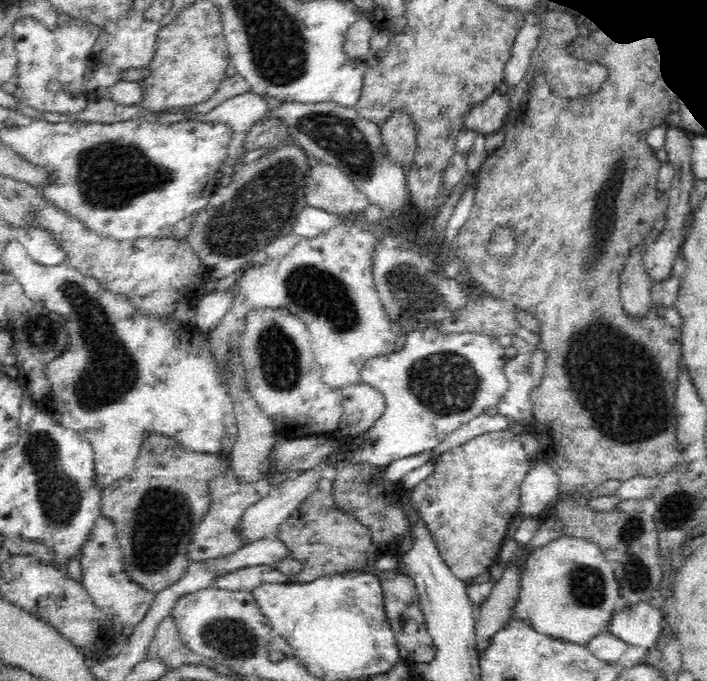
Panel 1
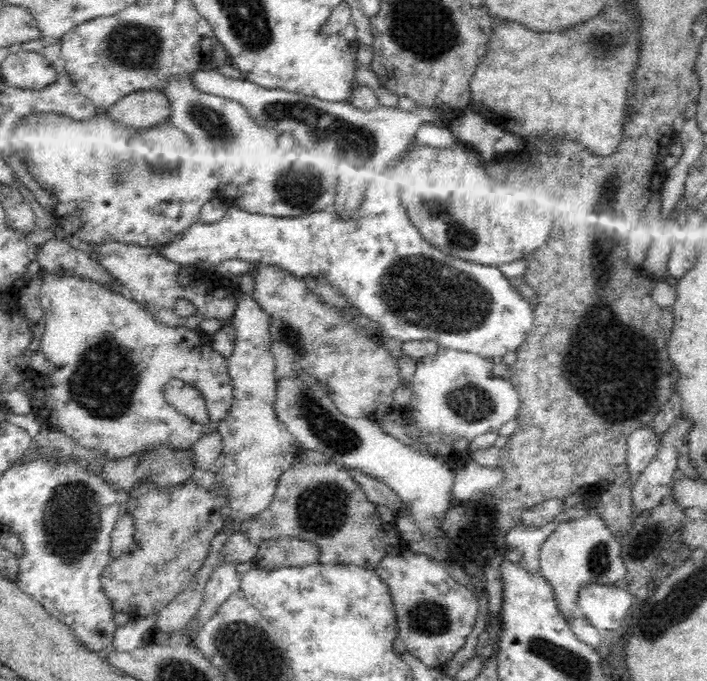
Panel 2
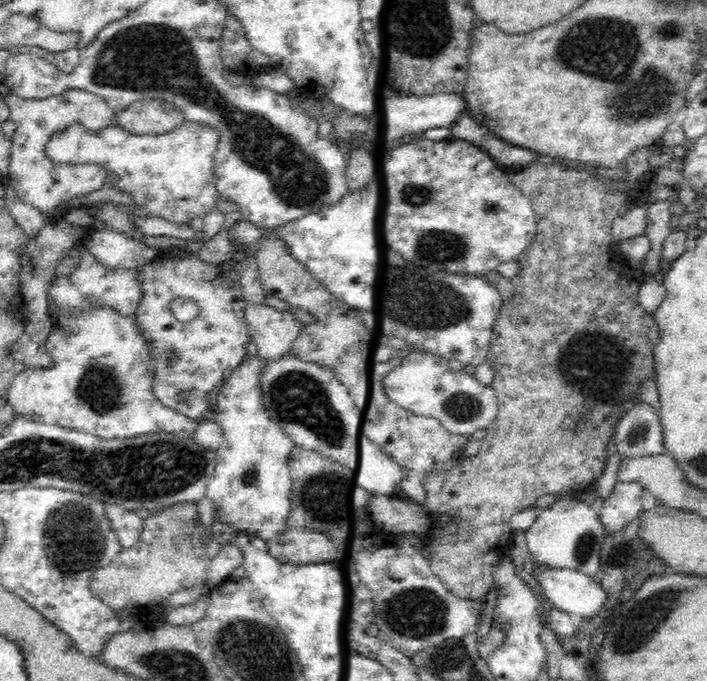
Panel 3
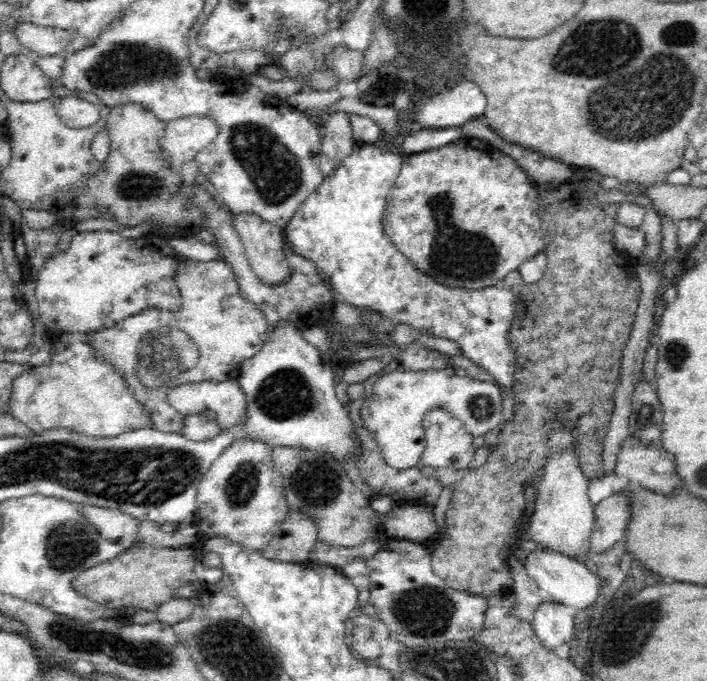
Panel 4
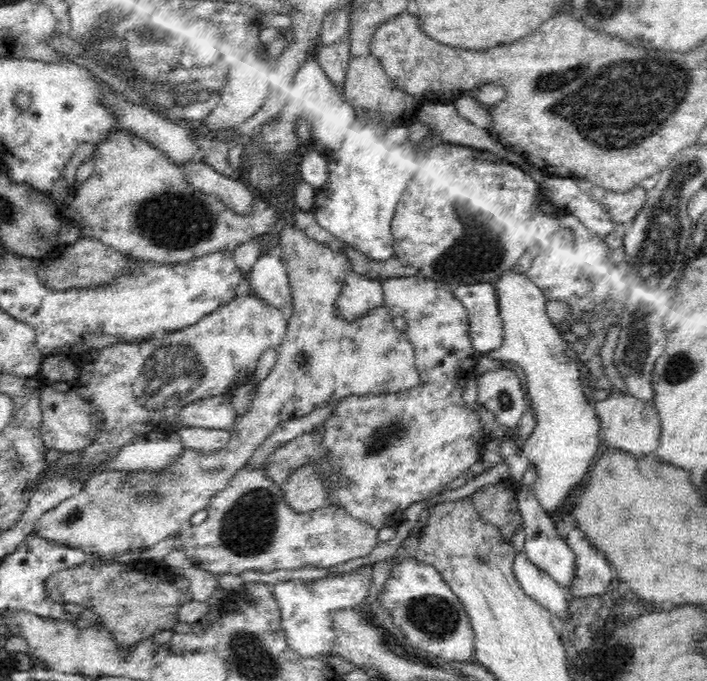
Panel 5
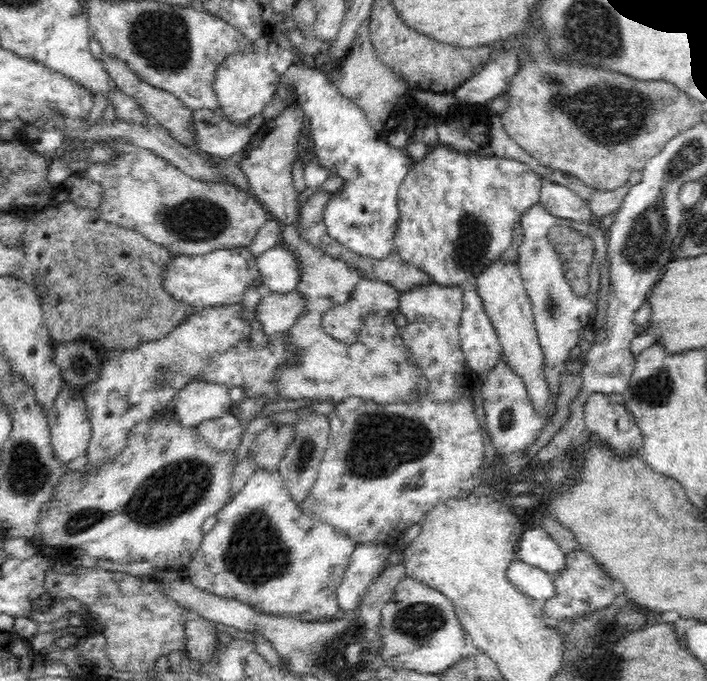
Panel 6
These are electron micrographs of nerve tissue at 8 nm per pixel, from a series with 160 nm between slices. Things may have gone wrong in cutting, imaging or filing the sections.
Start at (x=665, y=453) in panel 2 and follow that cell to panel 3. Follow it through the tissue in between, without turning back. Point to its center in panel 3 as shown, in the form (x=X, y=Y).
(x=622, y=507)

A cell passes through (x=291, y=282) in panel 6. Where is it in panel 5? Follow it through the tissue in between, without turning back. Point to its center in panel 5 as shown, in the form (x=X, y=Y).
(x=270, y=281)

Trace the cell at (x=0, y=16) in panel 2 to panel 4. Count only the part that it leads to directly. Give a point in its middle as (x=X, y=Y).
(x=45, y=42)

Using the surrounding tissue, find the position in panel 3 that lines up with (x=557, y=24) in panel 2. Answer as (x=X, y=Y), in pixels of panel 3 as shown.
(x=554, y=24)

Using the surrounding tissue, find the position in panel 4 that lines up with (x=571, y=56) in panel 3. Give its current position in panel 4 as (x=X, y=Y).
(x=580, y=57)

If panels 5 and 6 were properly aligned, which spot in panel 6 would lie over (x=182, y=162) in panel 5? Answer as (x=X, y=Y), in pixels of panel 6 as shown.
(x=183, y=160)

